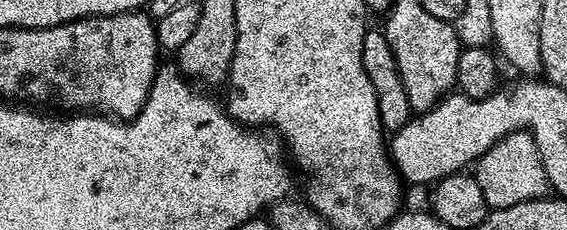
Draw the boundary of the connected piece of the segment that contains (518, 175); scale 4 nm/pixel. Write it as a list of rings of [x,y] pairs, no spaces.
[[[527,131],[511,133],[490,147],[474,162],[474,176],[489,210],[514,207],[523,201],[535,201],[545,196],[550,189],[548,176],[542,167],[542,155],[538,143]]]

